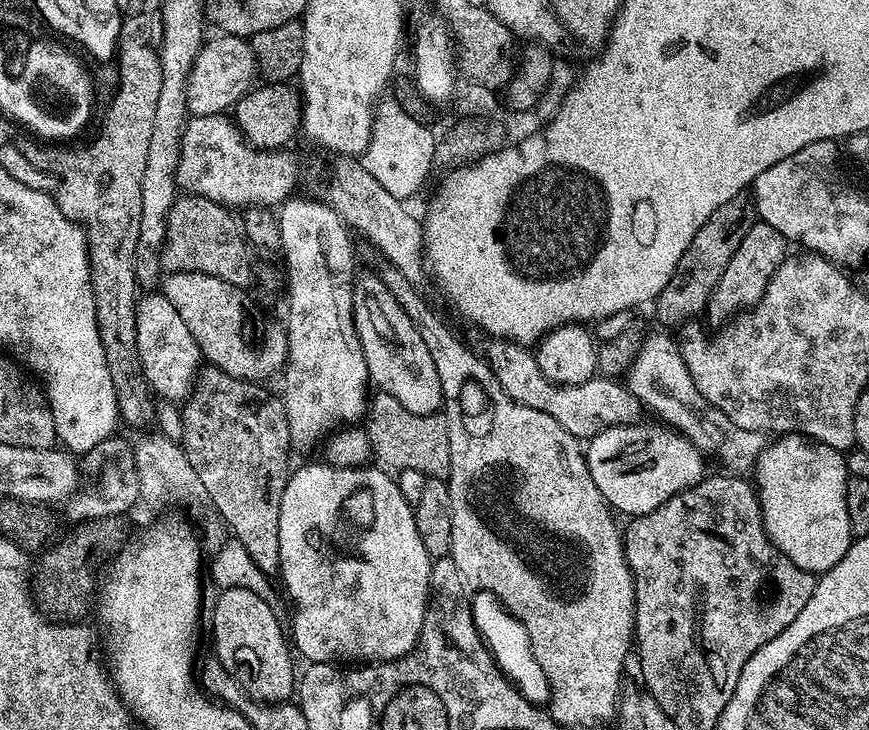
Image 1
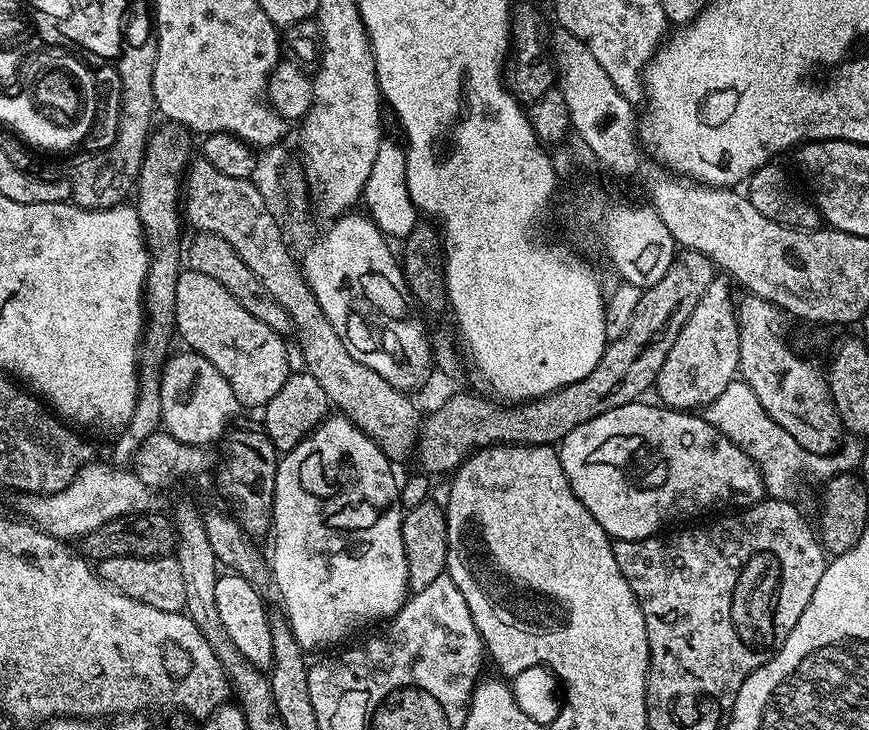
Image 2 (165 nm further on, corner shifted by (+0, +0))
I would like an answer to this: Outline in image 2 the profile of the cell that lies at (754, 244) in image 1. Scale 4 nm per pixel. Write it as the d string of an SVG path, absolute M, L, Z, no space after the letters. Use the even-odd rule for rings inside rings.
M717 278L710 282L710 286L706 286L706 294L702 294L702 302L698 302L698 306L694 306L694 314L690 314L690 318L686 318L686 326L682 326L682 330L678 334L678 338L674 338L674 346L670 346L670 354L666 354L666 362L662 362L662 370L658 370L656 375L656 383L654 392L660 395L659 403L665 408L681 409L681 410L703 410L708 407L710 402L714 402L714 398L718 398L722 394L722 390L726 390L730 386L730 382L737 379L740 371L739 366L739 322L737 320L737 301L732 301L732 288L727 284L729 281L724 278Z

